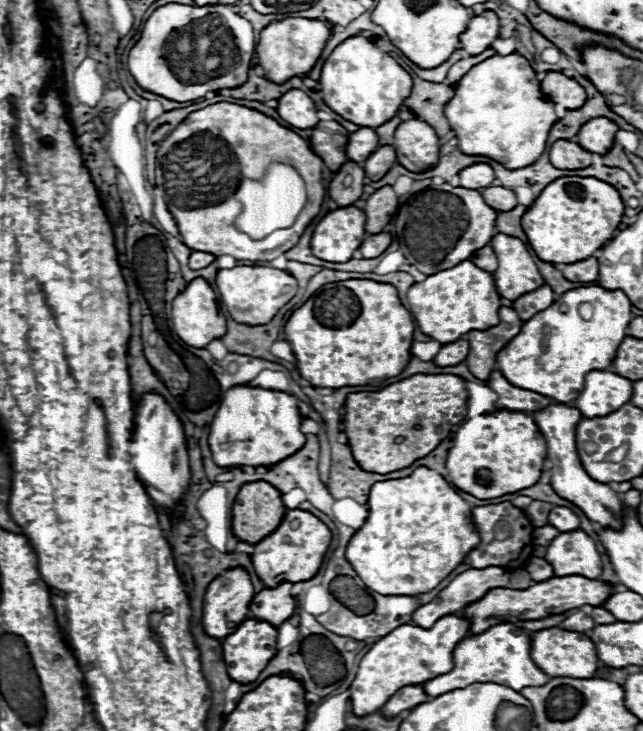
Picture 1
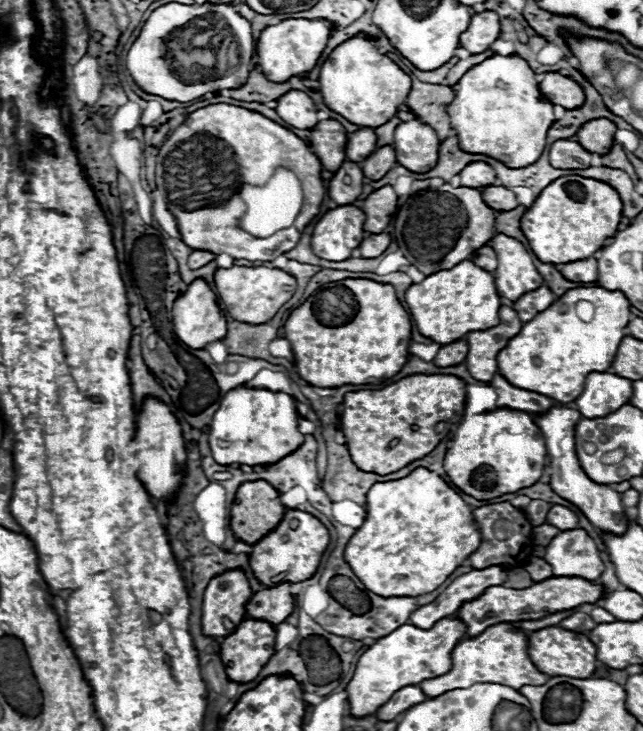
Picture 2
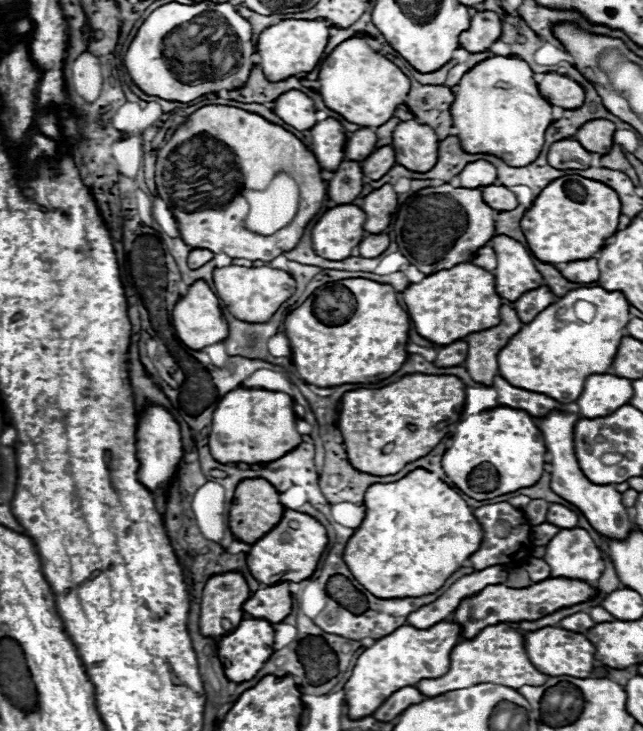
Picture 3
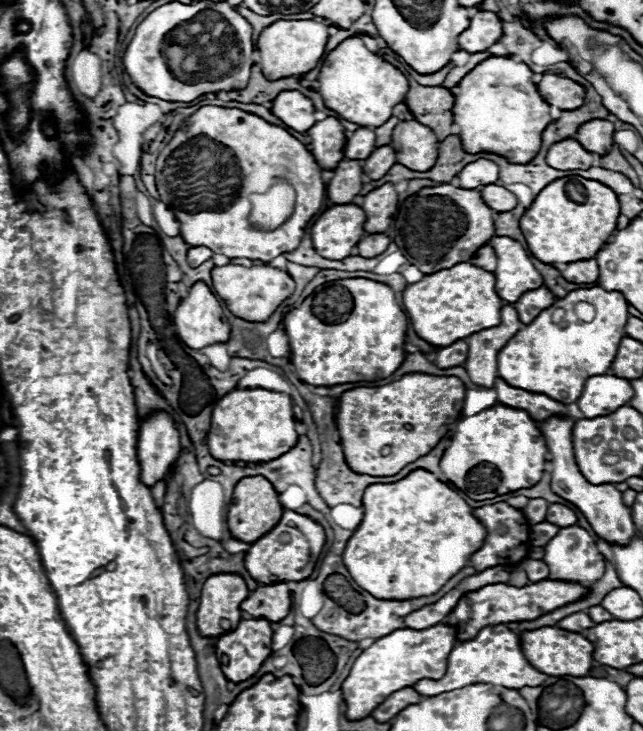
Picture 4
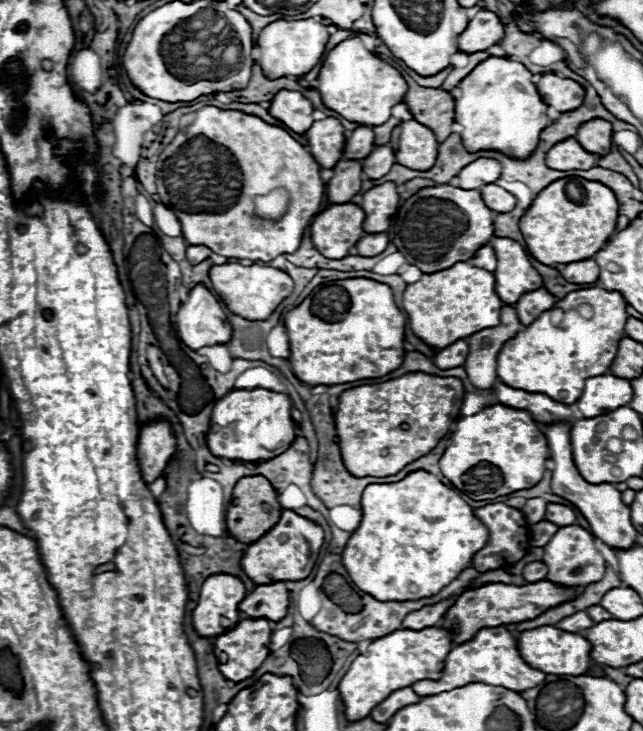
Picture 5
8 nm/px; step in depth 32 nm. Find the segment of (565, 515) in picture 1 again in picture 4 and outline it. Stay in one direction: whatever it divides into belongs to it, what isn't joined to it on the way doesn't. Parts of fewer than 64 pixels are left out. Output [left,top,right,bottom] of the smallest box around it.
[546,504,576,528]

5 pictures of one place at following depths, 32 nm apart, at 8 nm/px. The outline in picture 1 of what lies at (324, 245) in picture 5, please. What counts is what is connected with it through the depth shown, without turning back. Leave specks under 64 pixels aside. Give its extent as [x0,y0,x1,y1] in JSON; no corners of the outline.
[312,206,366,262]

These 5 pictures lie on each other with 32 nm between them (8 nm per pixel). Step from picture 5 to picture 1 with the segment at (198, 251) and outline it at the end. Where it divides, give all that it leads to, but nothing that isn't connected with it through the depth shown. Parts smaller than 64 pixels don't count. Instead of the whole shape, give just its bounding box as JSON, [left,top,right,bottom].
[188,252,216,270]

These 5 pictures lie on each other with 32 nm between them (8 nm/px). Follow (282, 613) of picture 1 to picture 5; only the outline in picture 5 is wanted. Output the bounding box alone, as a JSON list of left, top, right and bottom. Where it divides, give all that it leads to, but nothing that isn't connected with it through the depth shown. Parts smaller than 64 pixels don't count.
[238,582,290,622]

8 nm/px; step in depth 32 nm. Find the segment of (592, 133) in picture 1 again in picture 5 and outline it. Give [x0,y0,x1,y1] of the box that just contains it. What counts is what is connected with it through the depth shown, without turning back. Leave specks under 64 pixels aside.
[574,118,614,156]

